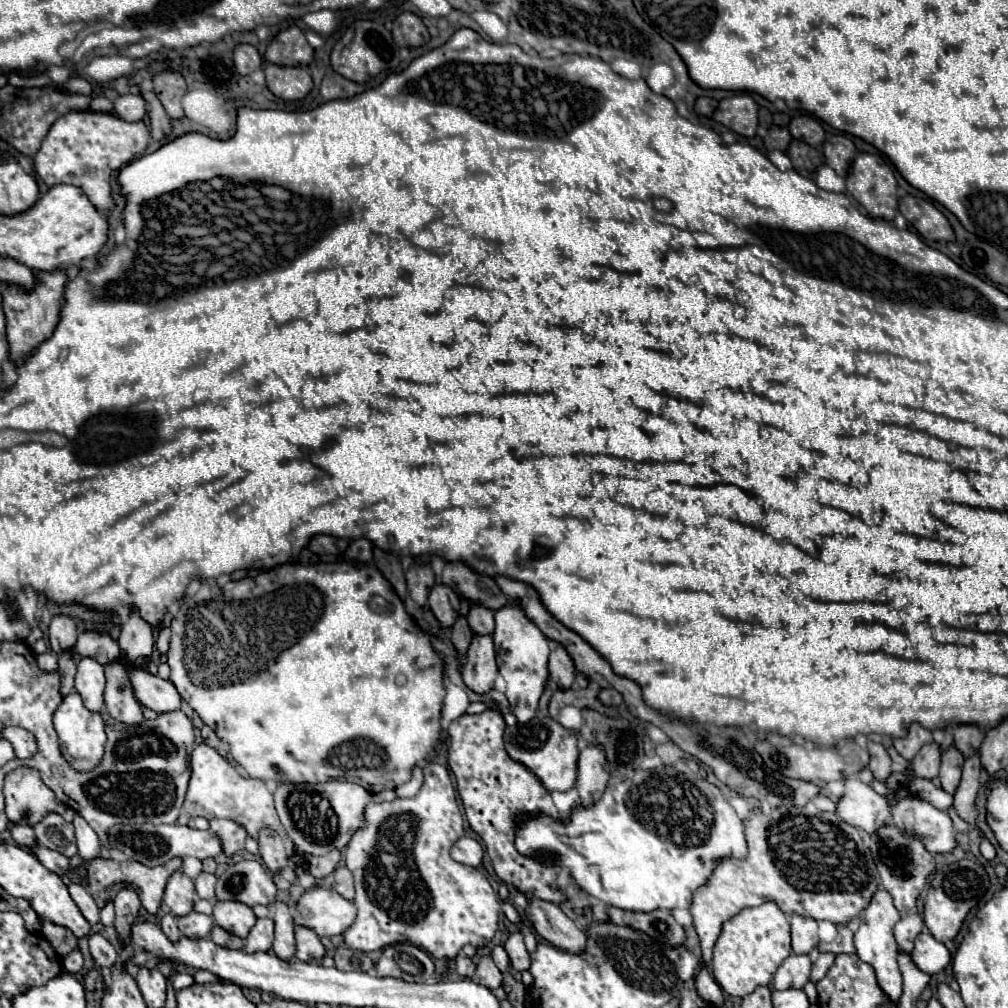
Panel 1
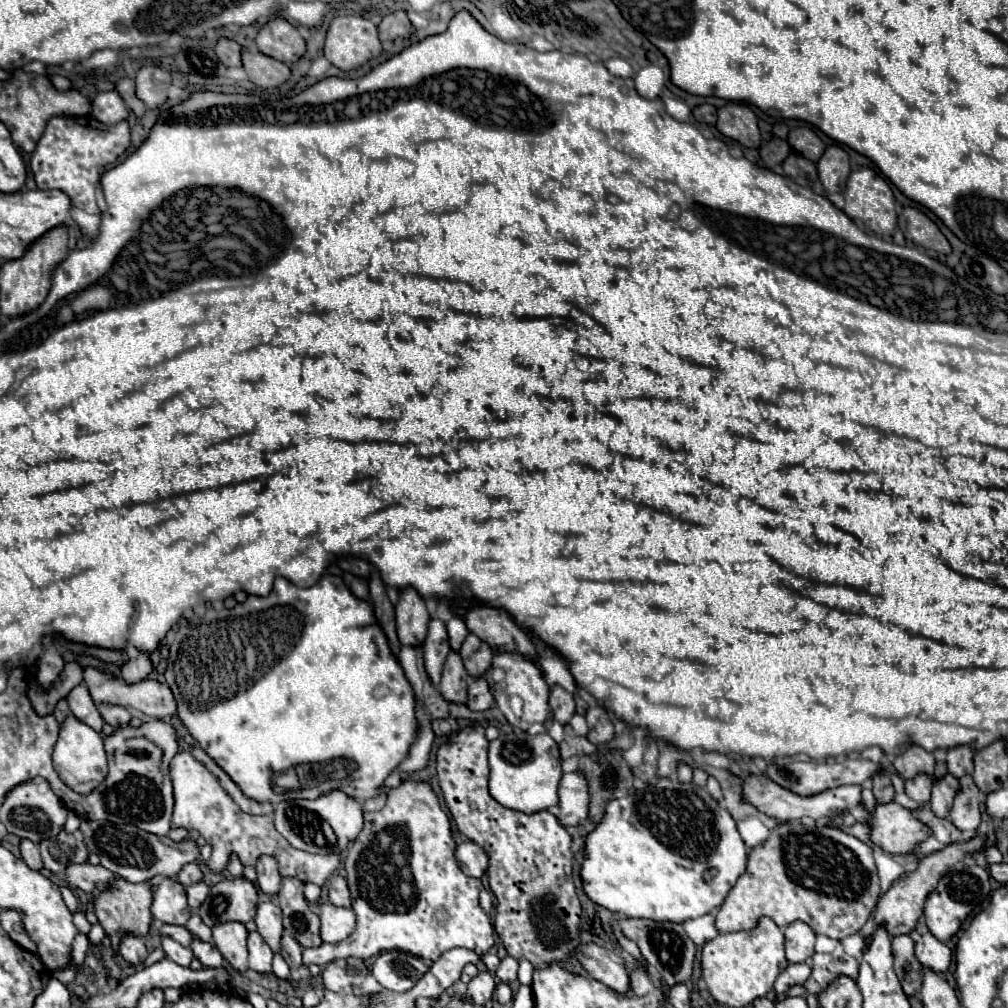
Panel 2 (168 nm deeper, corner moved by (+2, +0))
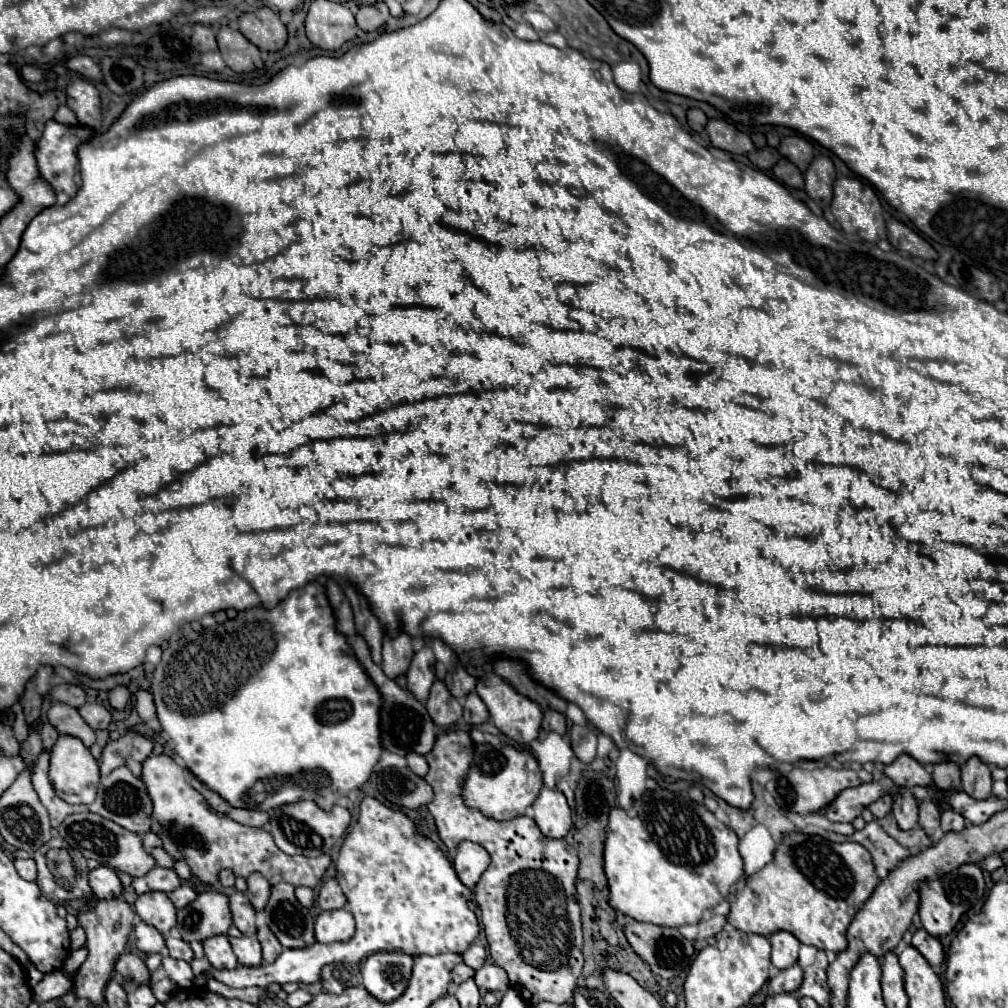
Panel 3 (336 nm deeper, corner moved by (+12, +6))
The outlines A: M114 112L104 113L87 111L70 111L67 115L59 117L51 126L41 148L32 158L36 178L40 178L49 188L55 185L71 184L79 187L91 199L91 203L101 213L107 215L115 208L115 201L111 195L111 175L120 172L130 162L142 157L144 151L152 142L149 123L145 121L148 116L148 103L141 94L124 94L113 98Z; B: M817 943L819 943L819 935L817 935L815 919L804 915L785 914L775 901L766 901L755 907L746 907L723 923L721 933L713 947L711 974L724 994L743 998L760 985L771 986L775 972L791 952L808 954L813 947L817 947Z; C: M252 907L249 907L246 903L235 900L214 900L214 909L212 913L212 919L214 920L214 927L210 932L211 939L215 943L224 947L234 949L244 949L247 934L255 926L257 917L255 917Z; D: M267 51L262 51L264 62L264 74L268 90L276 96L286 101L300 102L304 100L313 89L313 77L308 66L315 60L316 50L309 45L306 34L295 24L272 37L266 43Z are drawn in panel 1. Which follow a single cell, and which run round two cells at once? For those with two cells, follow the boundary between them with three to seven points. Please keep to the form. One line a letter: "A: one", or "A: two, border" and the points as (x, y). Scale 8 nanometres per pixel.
A: two, border (113, 113), (128, 121), (144, 120)
B: two, border (789, 915), (790, 933), (792, 951)
C: two, border (214, 924), (222, 926), (240, 936), (243, 940)
D: two, border (265, 61), (282, 66), (307, 66)

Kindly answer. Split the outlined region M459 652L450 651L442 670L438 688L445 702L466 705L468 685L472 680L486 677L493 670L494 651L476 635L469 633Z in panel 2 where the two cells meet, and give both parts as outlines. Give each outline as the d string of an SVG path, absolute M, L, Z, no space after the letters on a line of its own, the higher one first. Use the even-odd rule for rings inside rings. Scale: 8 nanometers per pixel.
M469 633L464 639L459 655L467 674L472 680L480 677L486 677L487 672L493 670L492 660L494 651L486 646L476 635Z
M450 651L442 670L438 688L445 702L466 705L468 701L468 685L472 678L463 666L459 652Z

